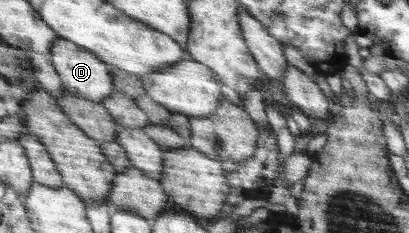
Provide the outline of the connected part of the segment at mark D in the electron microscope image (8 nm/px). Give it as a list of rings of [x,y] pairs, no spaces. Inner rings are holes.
[[[62,38],[54,43],[54,48],[50,49],[50,61],[60,77],[63,88],[76,97],[101,103],[115,91],[110,66],[106,62],[102,63],[90,50],[75,45],[69,40]]]

